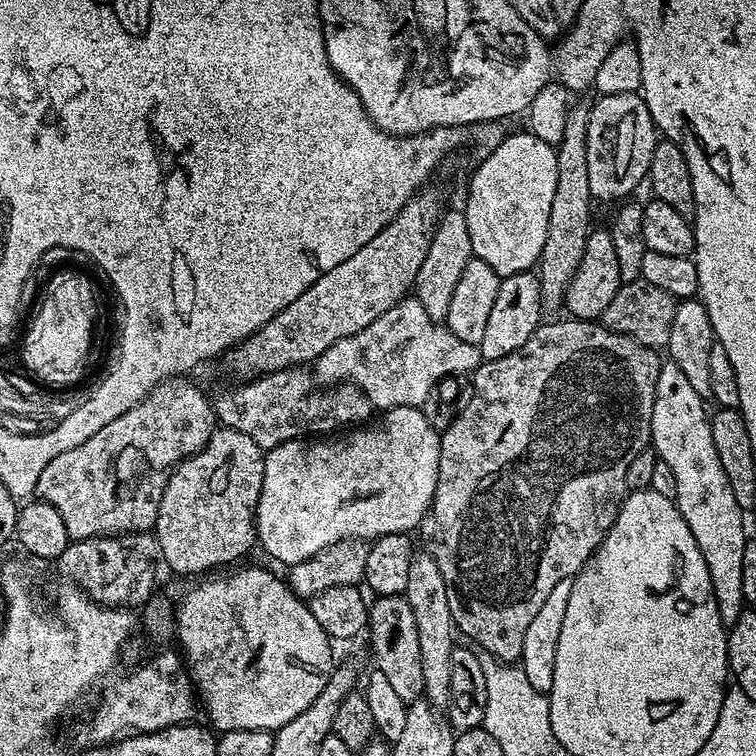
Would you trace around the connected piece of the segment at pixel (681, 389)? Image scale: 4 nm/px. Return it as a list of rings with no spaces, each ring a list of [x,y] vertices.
[[[671,362],[660,365],[660,374],[656,383],[654,398],[654,414],[652,415],[652,442],[657,457],[674,470],[676,479],[676,508],[686,518],[686,526],[690,526],[690,534],[694,534],[694,542],[698,542],[698,550],[702,550],[702,558],[706,558],[706,570],[710,570],[710,582],[714,590],[714,598],[718,602],[718,614],[726,626],[731,626],[746,605],[742,594],[742,550],[746,543],[744,536],[745,509],[738,506],[738,498],[734,498],[734,490],[730,490],[730,482],[726,478],[726,470],[722,470],[722,462],[718,462],[718,450],[714,450],[712,437],[712,421],[709,409],[704,409],[705,397],[690,386],[686,374],[678,370]]]

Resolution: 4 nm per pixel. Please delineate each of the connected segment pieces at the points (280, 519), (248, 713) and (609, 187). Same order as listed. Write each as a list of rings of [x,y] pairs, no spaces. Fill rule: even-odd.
[[[390,408],[383,413],[384,416],[380,421],[369,423],[367,426],[356,426],[351,430],[345,431],[343,434],[337,435],[335,438],[301,438],[298,440],[291,440],[290,442],[282,442],[278,446],[267,449],[264,458],[264,477],[262,478],[262,494],[258,498],[258,506],[256,507],[256,538],[259,547],[264,547],[264,552],[272,560],[277,560],[283,566],[291,566],[302,562],[306,558],[310,558],[314,554],[318,554],[318,550],[322,550],[322,546],[330,546],[334,542],[344,540],[345,538],[358,538],[359,540],[373,541],[377,536],[385,536],[386,534],[398,534],[399,532],[408,534],[413,530],[419,529],[421,522],[424,520],[424,515],[428,512],[428,507],[432,505],[432,495],[436,489],[438,482],[438,462],[440,461],[440,433],[437,432],[434,426],[430,426],[430,422],[425,418],[423,411],[420,408]]]
[[[239,568],[232,570],[237,572],[228,577],[216,574],[201,579],[204,581],[194,585],[181,598],[180,604],[178,600],[174,608],[175,635],[184,643],[186,668],[202,701],[203,711],[204,708],[208,711],[207,723],[220,734],[234,730],[272,732],[286,726],[286,722],[294,722],[294,718],[322,694],[322,686],[332,677],[334,644],[322,626],[318,626],[307,603],[296,596],[281,577],[279,580],[264,568]]]
[[[610,94],[600,96],[597,104],[591,105],[590,126],[588,127],[588,145],[586,146],[586,166],[590,166],[590,190],[597,201],[623,201],[636,187],[645,183],[650,166],[650,158],[654,154],[654,146],[658,139],[656,124],[652,120],[650,110],[646,106],[643,95]]]

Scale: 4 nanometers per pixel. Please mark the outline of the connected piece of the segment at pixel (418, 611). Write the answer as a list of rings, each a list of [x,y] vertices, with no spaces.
[[[427,550],[413,551],[403,597],[410,602],[410,614],[414,614],[414,626],[418,626],[418,650],[422,653],[424,696],[433,708],[447,709],[450,694],[450,658],[454,647],[452,635],[455,637],[458,629],[450,614],[446,578],[442,578],[438,562],[434,562],[434,558]]]

